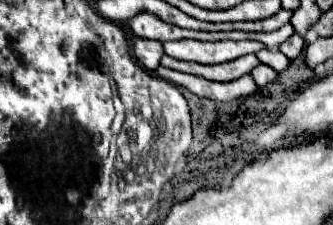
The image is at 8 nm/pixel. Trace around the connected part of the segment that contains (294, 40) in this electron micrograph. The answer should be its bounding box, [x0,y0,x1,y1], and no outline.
[279,33,305,61]

